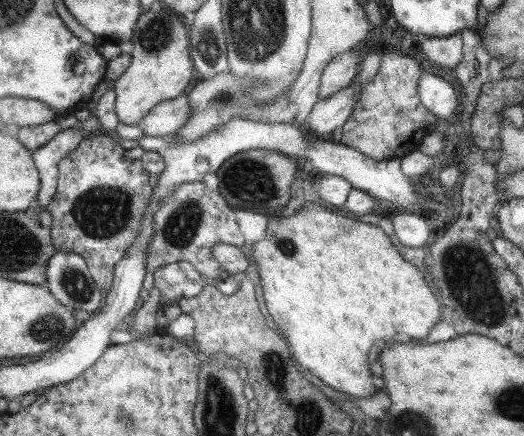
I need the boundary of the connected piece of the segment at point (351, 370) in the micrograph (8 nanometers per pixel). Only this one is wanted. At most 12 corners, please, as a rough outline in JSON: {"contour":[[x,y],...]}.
{"contour":[[307,201],[251,245],[301,368],[354,397],[439,304],[381,228]]}

